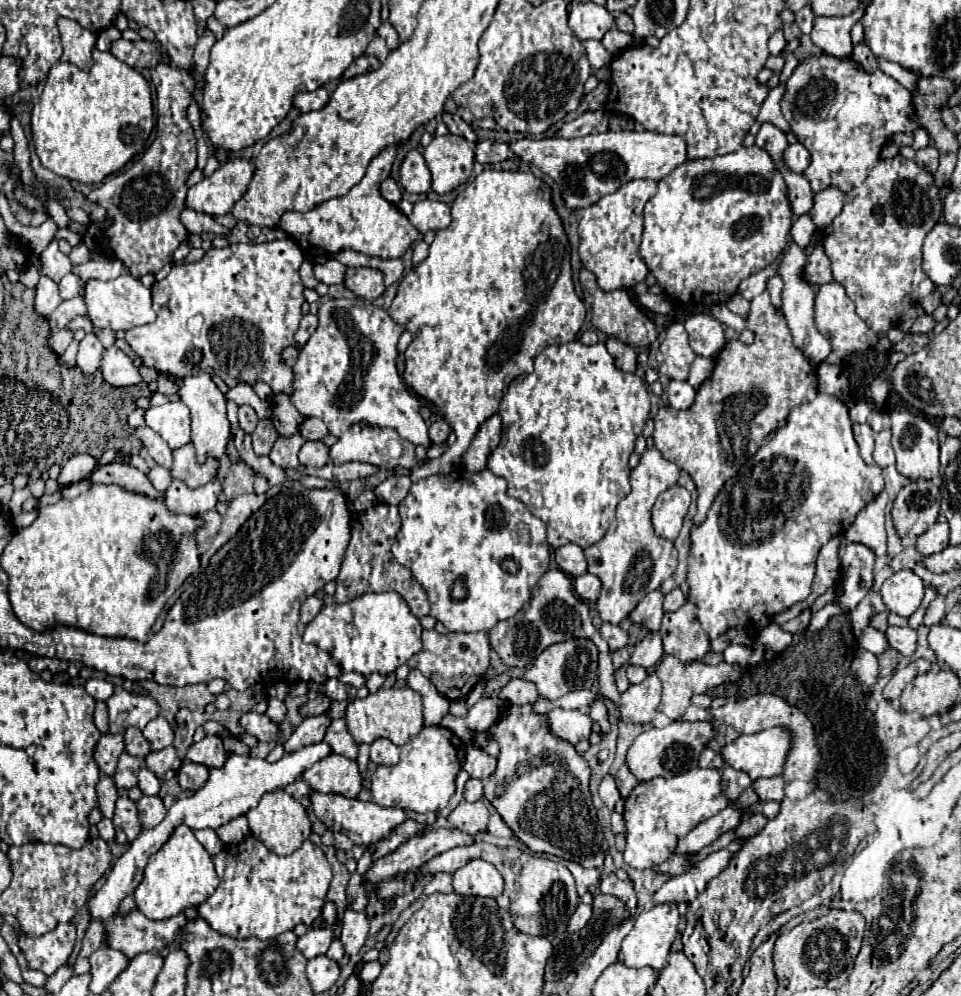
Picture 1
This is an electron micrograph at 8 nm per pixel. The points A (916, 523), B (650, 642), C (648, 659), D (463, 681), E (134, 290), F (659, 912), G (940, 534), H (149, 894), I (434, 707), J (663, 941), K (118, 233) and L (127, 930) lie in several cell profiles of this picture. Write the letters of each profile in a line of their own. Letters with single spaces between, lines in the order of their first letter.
A
B C
D
E
F J
G
H
I
K
L

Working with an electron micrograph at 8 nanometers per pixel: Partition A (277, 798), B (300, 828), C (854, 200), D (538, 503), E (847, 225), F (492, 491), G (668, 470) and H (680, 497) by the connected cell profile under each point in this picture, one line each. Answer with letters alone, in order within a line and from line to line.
A B
C E
D
F
G
H

